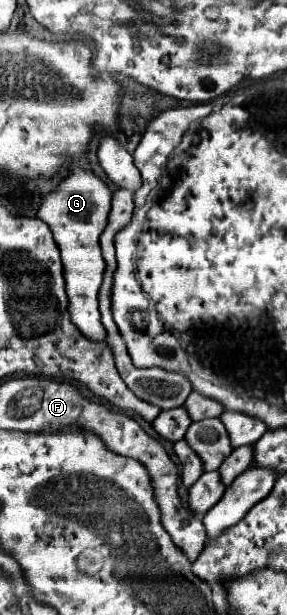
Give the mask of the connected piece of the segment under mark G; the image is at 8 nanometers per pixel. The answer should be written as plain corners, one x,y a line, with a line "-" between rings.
71,167
71,173
59,183
51,193
41,195
37,217
49,225
55,243
61,251
63,273
69,295
69,315
71,323
91,341
105,341
103,325
99,323
99,283
103,281
105,261
99,249
99,235
107,225
107,215
111,211
111,191
93,171

